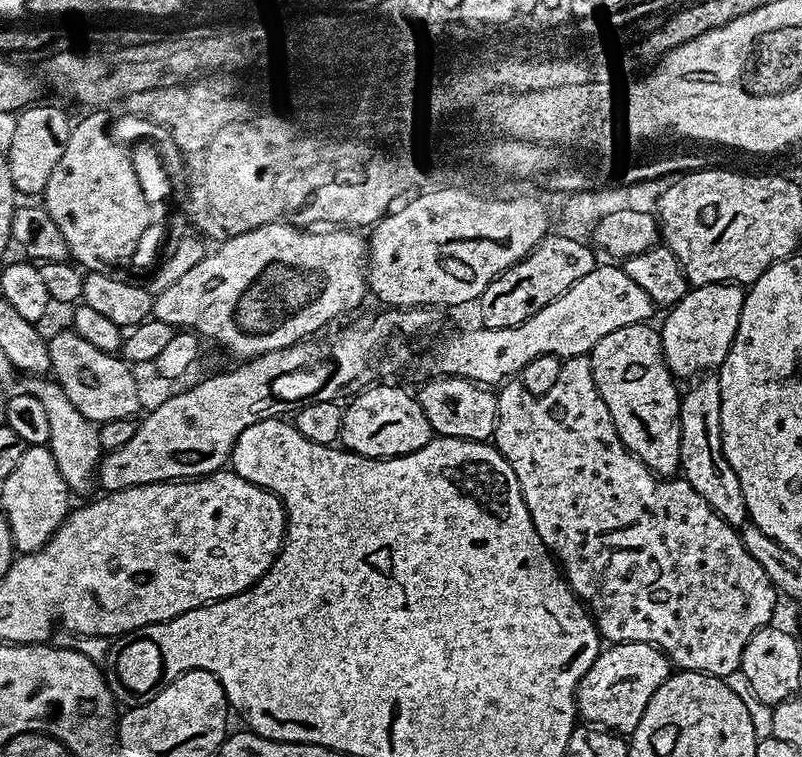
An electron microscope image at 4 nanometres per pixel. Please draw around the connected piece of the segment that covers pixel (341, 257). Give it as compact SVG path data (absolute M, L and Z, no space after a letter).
M288 222L263 224L261 228L223 241L217 252L209 251L194 270L182 274L178 282L170 282L166 290L155 293L151 319L171 324L178 330L195 330L201 337L209 336L240 356L236 358L251 358L315 337L319 328L326 327L343 312L358 307L364 300L364 292L366 296L369 291L365 237L360 237L363 235L359 231L348 226L309 230L295 223L284 223Z

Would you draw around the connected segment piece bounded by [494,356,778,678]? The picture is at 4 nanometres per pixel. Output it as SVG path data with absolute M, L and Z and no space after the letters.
M570 356L560 365L558 382L546 390L546 394L535 396L522 386L519 379L513 378L499 385L496 392L498 418L496 419L496 435L494 446L510 462L510 470L518 478L518 486L522 490L522 498L526 502L526 510L530 510L530 518L534 522L534 530L538 530L538 538L548 548L549 553L560 565L564 579L568 581L576 599L592 613L592 621L605 641L613 644L629 644L642 642L653 644L659 648L677 669L686 672L705 672L711 676L727 678L732 672L740 671L742 650L746 650L746 642L760 628L769 627L773 623L772 615L776 612L776 587L766 578L766 570L754 562L754 558L746 550L741 533L733 525L728 524L713 510L706 498L690 486L682 478L665 478L651 472L643 462L618 438L618 430L614 430L614 418L610 418L610 410L606 410L606 402L602 402L602 394L598 394L598 386L594 386L592 362L588 356Z

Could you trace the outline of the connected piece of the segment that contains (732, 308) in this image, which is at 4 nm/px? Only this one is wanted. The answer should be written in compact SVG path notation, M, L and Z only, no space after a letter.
M731 282L697 284L689 287L688 293L672 305L665 315L669 316L664 320L664 328L661 327L659 333L660 344L664 348L664 361L668 363L673 377L692 378L701 370L712 370L723 364L736 337L745 295L741 285Z

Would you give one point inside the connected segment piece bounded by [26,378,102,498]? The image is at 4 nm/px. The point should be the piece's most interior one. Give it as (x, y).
(75, 441)

